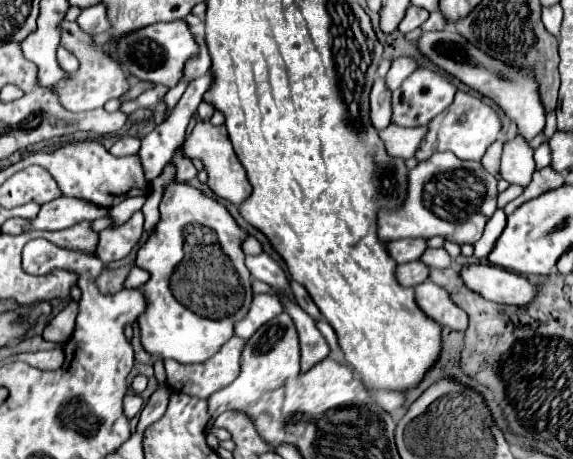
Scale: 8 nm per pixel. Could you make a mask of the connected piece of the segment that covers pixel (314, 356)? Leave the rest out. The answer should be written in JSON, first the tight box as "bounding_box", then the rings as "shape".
{"bounding_box":[283,300,331,372],"shape":[[[283,300],[283,304],[285,304],[285,310],[291,314],[291,318],[295,320],[299,340],[301,340],[301,372],[307,372],[317,362],[327,358],[331,354],[331,348],[329,348],[327,340],[323,338],[323,334],[317,330],[317,326],[309,314],[305,314],[299,306],[289,304],[287,300]]]}

